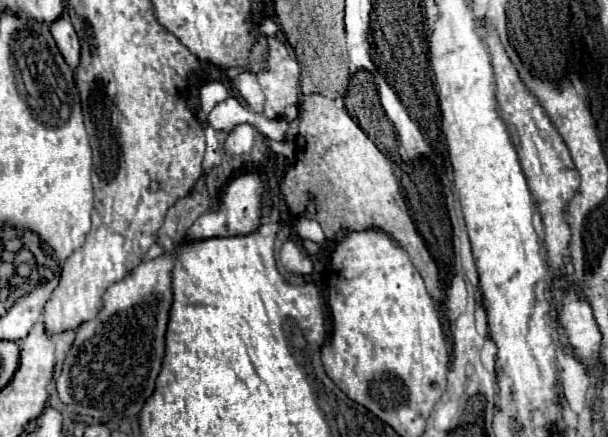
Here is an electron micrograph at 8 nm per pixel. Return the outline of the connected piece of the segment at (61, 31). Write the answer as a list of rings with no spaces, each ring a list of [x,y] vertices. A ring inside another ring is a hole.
[[[58,17],[54,23],[50,23],[50,33],[52,33],[60,53],[64,55],[66,63],[72,69],[76,69],[78,61],[80,61],[80,41],[76,37],[72,23],[66,17]]]

